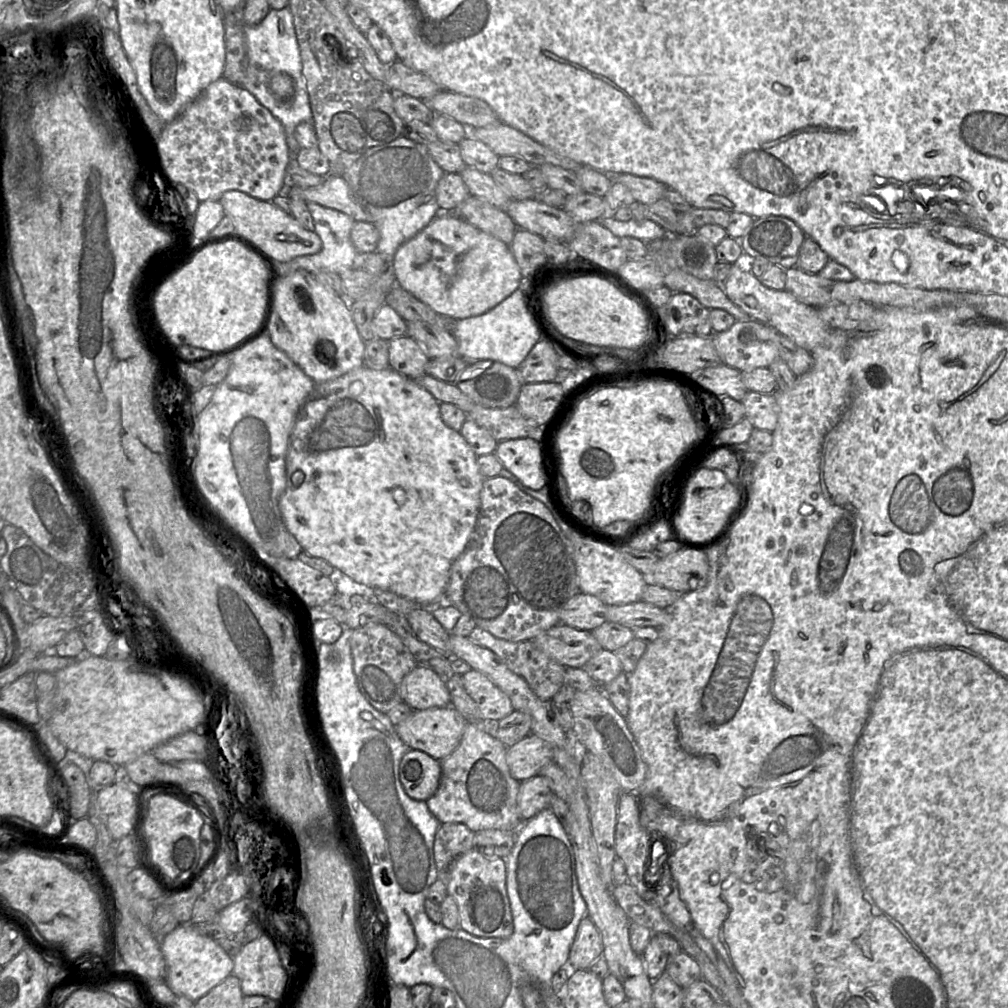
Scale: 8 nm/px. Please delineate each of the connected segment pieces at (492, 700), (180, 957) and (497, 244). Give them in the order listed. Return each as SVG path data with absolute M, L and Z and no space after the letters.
M470 669L461 677L483 720L500 720L514 711L510 698L483 673Z
M181 923L160 940L165 959L165 982L177 995L197 1001L232 974L233 959L212 938L197 931L194 923Z
M444 212L398 248L393 267L396 285L437 313L455 319L489 311L519 288L522 278L510 245L457 215Z

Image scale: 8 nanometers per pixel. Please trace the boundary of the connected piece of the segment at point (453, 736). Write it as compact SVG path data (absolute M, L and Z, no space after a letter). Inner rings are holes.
M447 705L425 710L412 710L406 719L395 725L395 730L409 749L423 751L434 759L442 761L458 747L466 723L464 717L454 707Z

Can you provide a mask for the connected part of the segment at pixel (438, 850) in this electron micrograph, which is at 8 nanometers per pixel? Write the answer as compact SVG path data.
M462 823L440 824L434 838L435 864L445 873L450 864L461 854L473 849L475 832Z

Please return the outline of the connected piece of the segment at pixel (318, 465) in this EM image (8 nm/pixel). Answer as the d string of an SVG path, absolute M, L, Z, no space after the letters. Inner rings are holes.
M363 365L362 367L354 369L341 377L316 384L314 386L312 394L302 406L288 441L288 449L286 454L287 482L284 493L280 498L280 511L288 531L296 538L296 540L302 547L302 550L306 551L308 554L326 560L334 568L338 568L358 583L372 588L380 588L394 592L397 595L403 596L407 599L419 603L421 607L436 606L439 603L444 603L444 593L448 584L452 563L464 551L467 542L474 530L478 517L480 509L480 493L483 487L484 480L487 478L485 478L480 472L477 463L477 457L478 456L470 447L462 434L459 431L450 428L444 423L440 415L440 403L433 397L430 392L419 386L413 379L400 374L391 367L387 367L385 369L370 369Z

